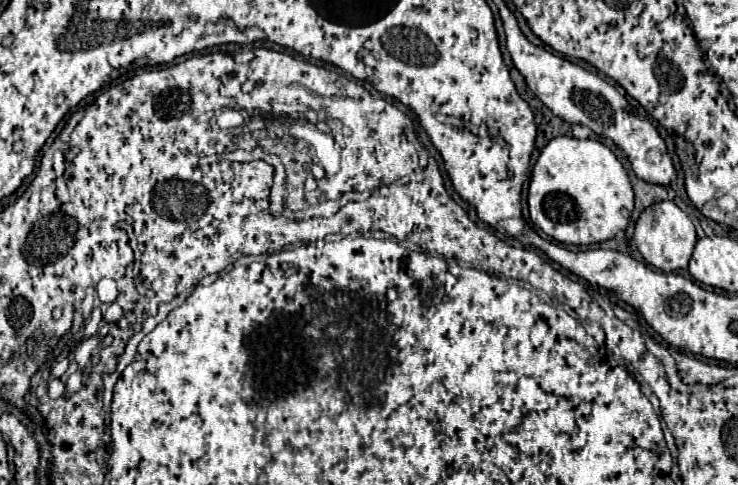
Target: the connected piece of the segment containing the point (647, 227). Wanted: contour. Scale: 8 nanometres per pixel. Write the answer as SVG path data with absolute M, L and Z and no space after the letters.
M668 200L652 204L640 214L640 218L636 222L634 238L636 238L636 246L638 246L640 254L644 256L644 260L648 264L660 268L662 272L688 268L688 260L690 260L694 244L698 240L692 220L674 202L668 202Z

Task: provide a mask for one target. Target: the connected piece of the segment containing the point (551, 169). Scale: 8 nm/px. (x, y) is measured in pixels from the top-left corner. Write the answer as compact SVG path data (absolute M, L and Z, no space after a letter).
M556 136L534 164L528 190L530 220L562 244L586 246L626 230L634 210L634 192L624 166L600 140Z

